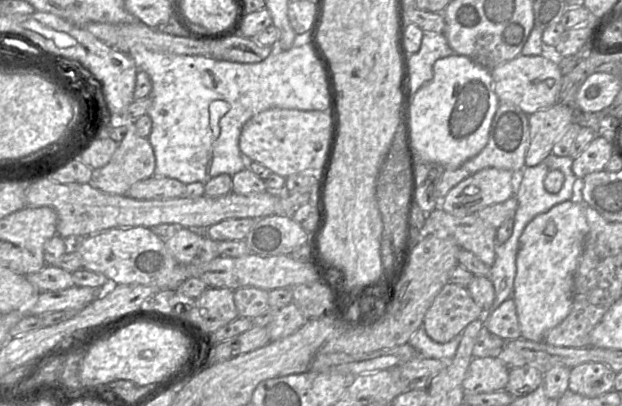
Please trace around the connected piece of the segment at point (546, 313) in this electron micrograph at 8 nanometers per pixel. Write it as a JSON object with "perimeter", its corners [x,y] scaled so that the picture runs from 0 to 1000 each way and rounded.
{"perimeter":[[[934,493],[895,502],[859,534],[844,559],[834,591],[823,727],[838,833],[870,842],[883,813],[915,776],[923,727],[923,675],[945,571],[942,505]]]}

